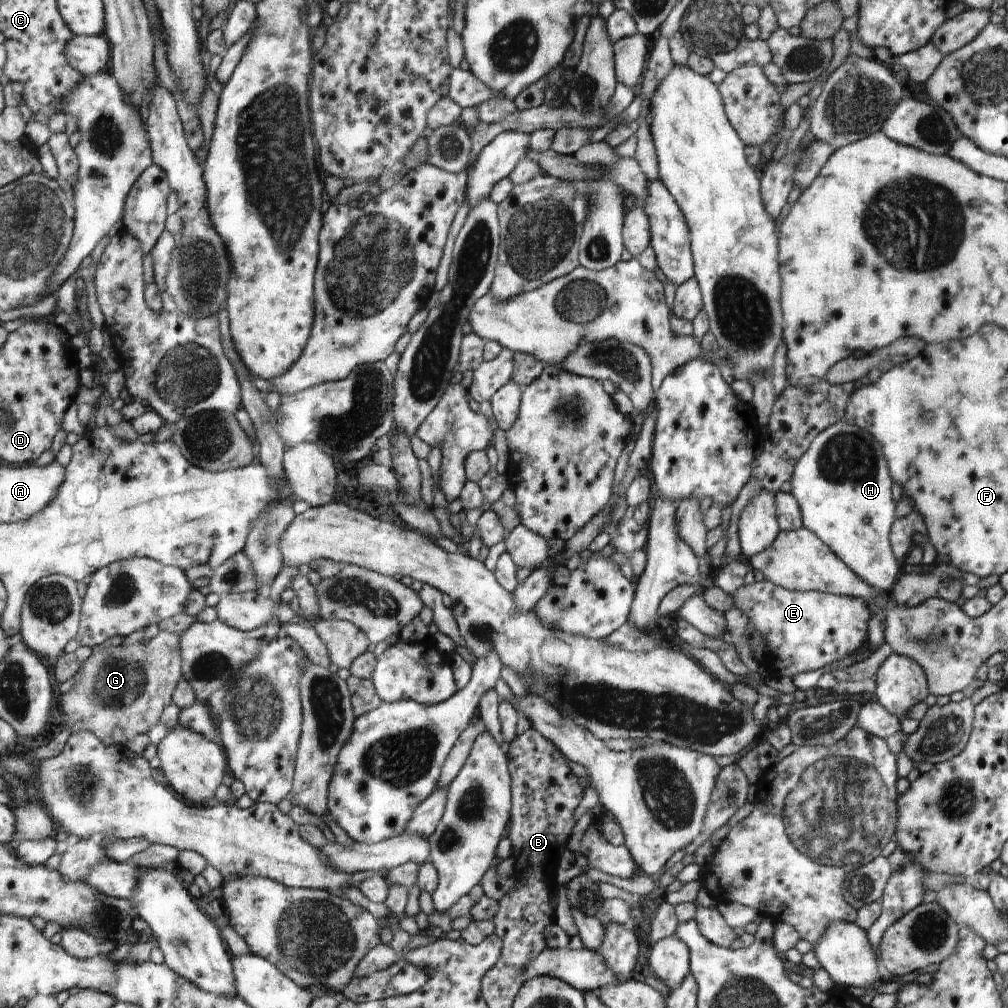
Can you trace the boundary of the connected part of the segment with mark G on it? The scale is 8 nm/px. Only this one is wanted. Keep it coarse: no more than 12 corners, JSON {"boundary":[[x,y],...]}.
{"boundary":[[182,633],[96,648],[63,718],[109,746],[163,722]]}

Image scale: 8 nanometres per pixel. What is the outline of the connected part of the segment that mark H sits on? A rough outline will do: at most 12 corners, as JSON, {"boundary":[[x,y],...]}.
{"boundary":[[839,421],[796,462],[804,526],[877,592],[898,578],[882,444]]}

